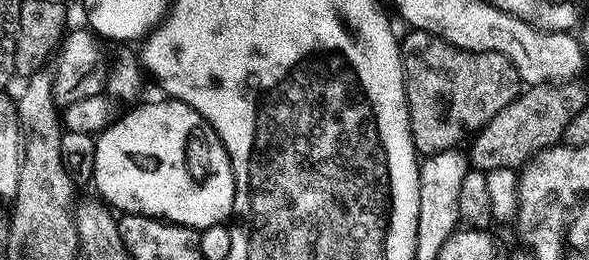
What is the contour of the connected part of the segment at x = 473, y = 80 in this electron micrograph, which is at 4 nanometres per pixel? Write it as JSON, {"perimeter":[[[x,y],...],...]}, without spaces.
{"perimeter":[[[425,31],[407,33],[400,43],[400,59],[404,62],[408,120],[417,148],[429,147],[432,153],[455,148],[467,131],[479,131],[519,96],[520,75],[506,57],[493,51],[467,51]]]}

